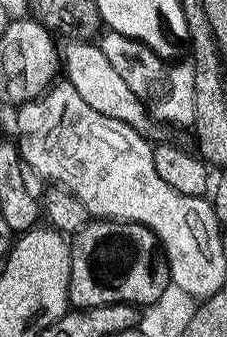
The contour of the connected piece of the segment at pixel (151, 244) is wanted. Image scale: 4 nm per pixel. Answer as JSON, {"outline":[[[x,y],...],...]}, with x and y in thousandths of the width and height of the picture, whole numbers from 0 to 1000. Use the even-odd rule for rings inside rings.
{"outline":[[[410,653],[370,668],[313,712],[313,831],[304,899],[344,923],[427,917],[471,905],[586,905],[643,914],[709,887],[727,861],[758,846],[744,792],[722,774],[692,777],[700,760],[692,706],[634,671],[502,656]]]}

